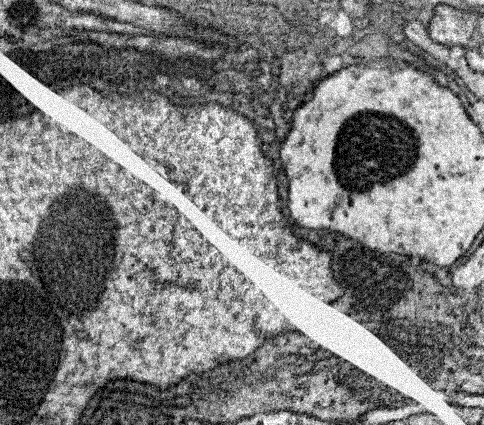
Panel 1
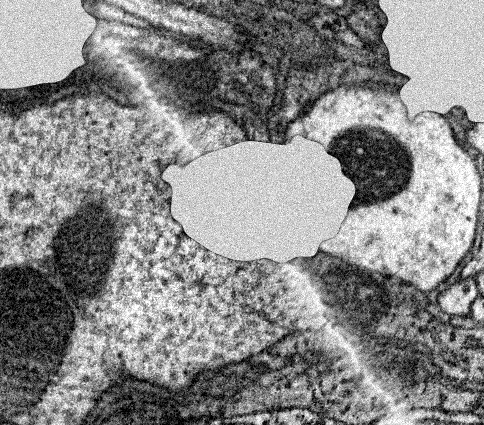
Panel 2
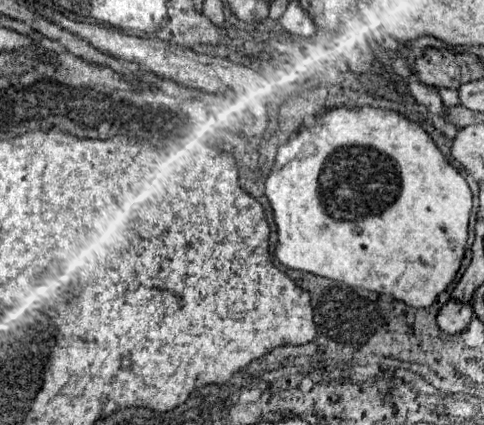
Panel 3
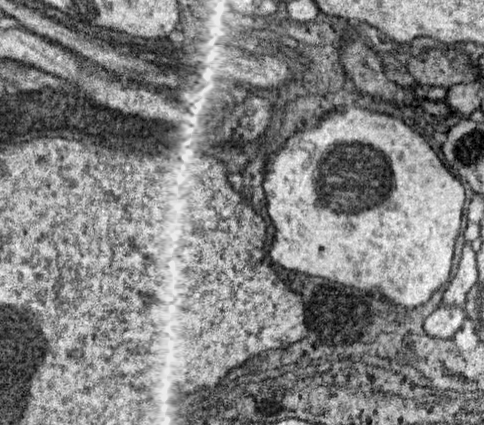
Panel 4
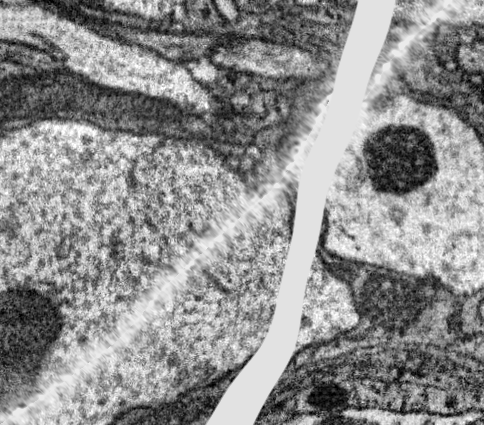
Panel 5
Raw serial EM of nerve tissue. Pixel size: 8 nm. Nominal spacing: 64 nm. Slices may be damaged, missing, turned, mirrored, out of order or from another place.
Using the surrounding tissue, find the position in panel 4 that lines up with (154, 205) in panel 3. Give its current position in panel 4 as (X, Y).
(151, 222)

